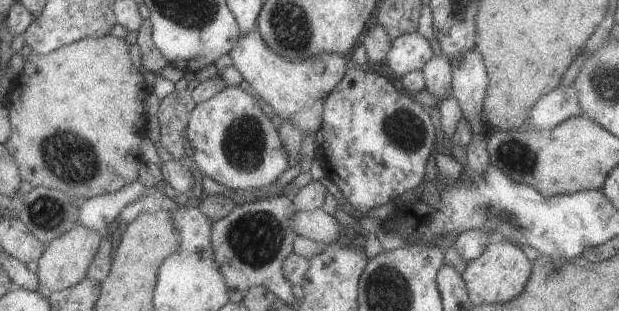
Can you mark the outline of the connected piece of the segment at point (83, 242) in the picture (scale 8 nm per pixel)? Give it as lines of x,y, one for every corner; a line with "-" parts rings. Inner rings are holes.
81,225
70,228
51,240
51,242
48,242
41,256
36,260
38,267
35,273
38,288
50,294
53,291
57,292
69,288
83,280
86,277
88,266
97,252
99,242
101,242
100,232

